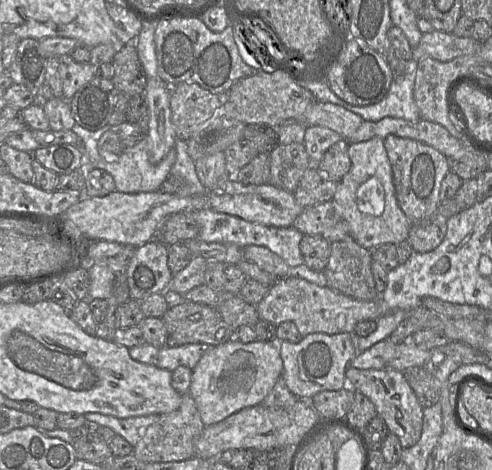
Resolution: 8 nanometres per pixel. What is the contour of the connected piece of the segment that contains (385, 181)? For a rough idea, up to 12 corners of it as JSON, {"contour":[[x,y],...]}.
{"contour":[[383,139],[349,144],[332,201],[369,250],[407,240]]}

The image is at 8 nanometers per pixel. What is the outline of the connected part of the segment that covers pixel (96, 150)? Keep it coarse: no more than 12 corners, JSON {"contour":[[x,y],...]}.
{"contour":[[77,123],[84,167],[108,172],[116,191],[157,191],[176,160],[173,147],[149,161],[149,137],[114,154],[98,146],[107,133]]}

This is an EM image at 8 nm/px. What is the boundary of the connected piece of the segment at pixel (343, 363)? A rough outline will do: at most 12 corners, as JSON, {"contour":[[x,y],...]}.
{"contour":[[350,333],[277,344],[298,398],[348,386]]}

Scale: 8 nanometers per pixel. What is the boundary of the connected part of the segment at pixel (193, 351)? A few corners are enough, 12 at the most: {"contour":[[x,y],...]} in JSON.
{"contour":[[206,344],[165,345],[157,367],[173,372],[193,370]]}

